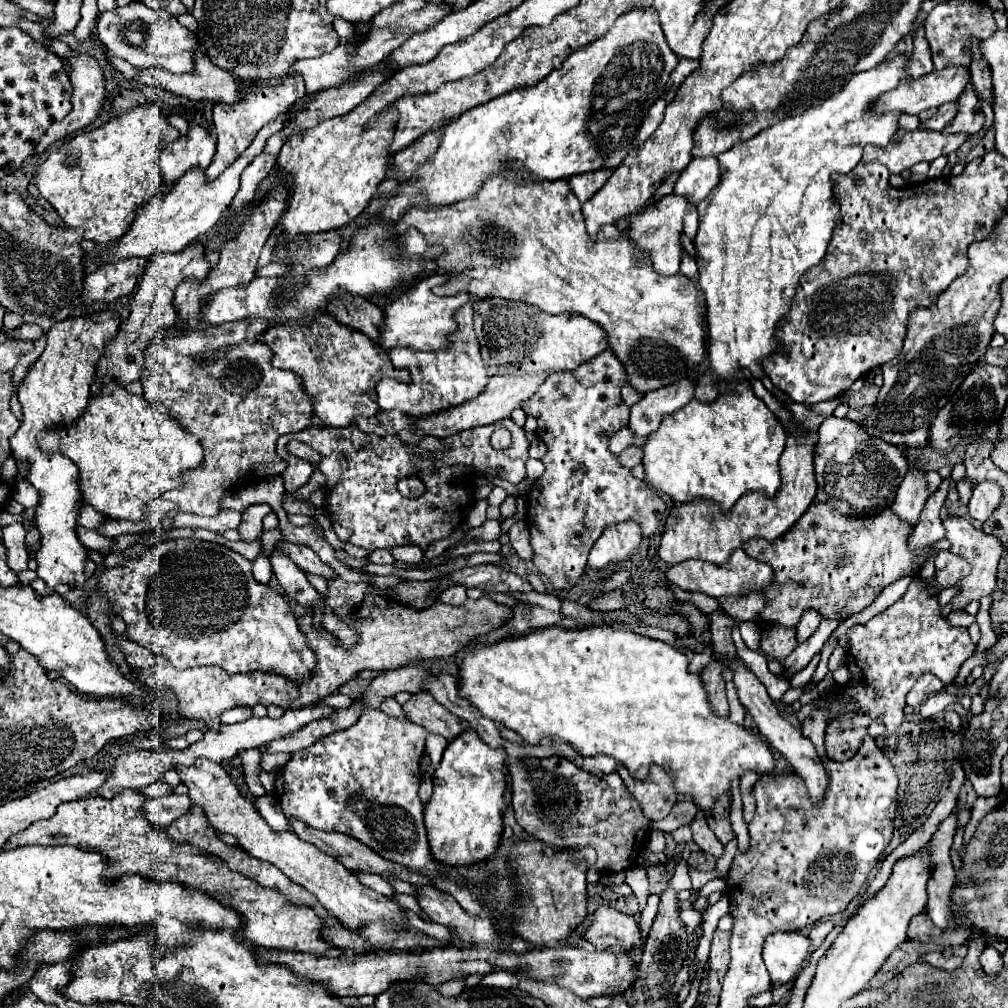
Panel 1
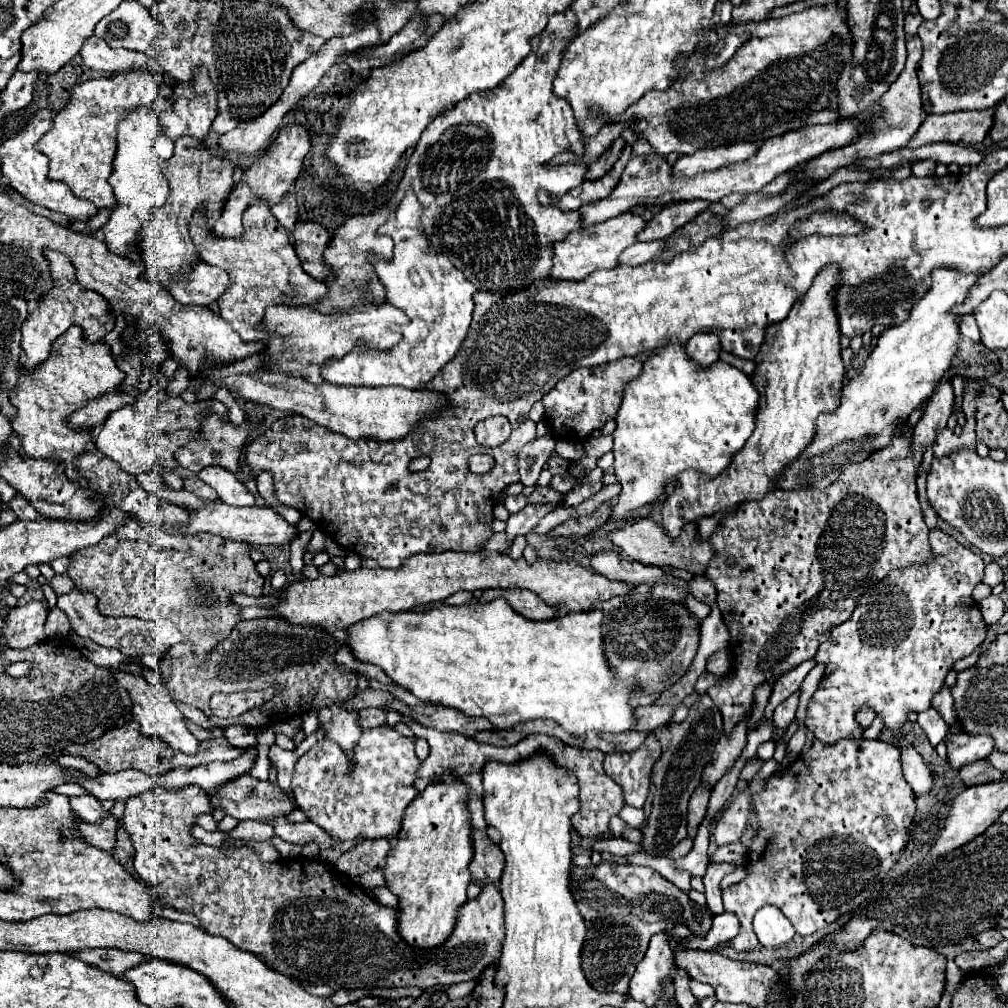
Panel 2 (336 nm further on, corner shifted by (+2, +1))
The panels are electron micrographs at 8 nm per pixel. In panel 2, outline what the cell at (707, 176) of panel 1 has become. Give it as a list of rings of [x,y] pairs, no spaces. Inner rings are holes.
[[[686,201],[686,203],[668,205],[652,221],[648,221],[642,235],[638,235],[638,241],[656,241],[656,239],[668,237],[676,229],[692,221],[706,207],[708,207],[706,201]]]

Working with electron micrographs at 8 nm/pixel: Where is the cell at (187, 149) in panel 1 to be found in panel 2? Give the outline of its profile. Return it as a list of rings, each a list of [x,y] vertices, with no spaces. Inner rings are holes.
[[[196,67],[194,79],[190,81],[190,85],[178,85],[169,98],[172,101],[172,107],[160,115],[164,133],[174,141],[180,135],[190,135],[190,137],[196,137],[202,141],[208,135],[208,129],[210,129],[214,117],[218,115],[218,107],[216,107],[216,99],[214,99],[214,83],[210,83],[206,67]]]

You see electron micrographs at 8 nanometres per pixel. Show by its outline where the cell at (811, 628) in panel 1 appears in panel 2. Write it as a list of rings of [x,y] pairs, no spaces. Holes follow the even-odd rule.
[[[794,693],[792,697],[788,697],[784,703],[780,703],[774,711],[774,729],[776,729],[776,741],[782,739],[782,735],[786,733],[788,725],[794,721],[796,715],[796,707],[798,707],[798,697],[800,693]]]

